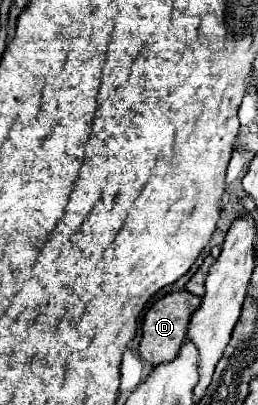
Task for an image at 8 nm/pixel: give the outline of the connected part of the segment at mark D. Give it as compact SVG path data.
M176 291L176 293L168 293L162 299L158 299L144 315L142 321L142 341L140 341L140 357L146 359L152 365L164 363L164 361L172 361L182 345L182 341L186 339L186 329L190 323L192 313L198 309L200 305L200 297L188 293L188 291Z

